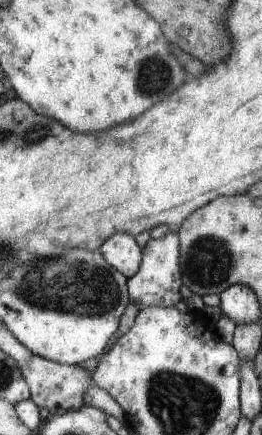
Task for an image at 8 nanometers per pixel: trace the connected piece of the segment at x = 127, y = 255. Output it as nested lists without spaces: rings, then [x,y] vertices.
[[[116,233],[114,237],[110,237],[110,241],[106,241],[106,245],[102,245],[100,251],[109,264],[128,279],[141,268],[140,259],[143,259],[143,253],[140,253],[140,247],[133,235]]]

